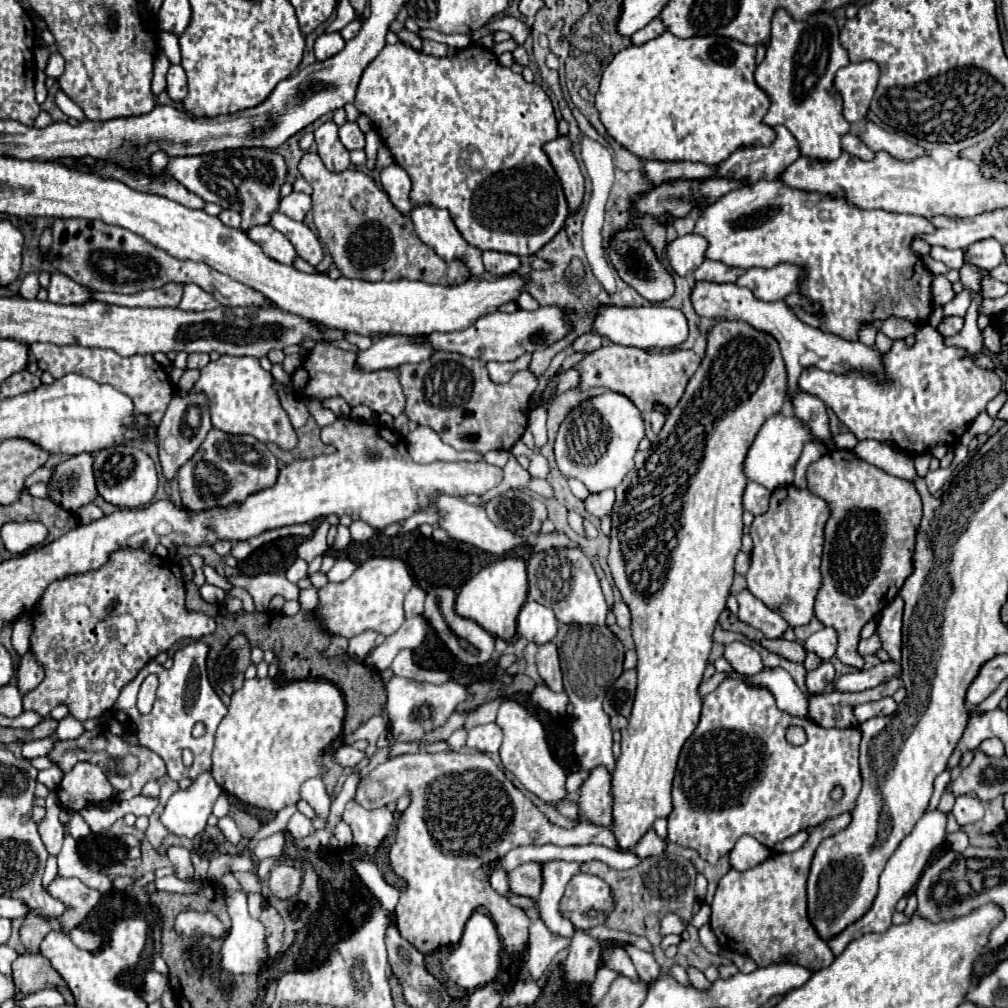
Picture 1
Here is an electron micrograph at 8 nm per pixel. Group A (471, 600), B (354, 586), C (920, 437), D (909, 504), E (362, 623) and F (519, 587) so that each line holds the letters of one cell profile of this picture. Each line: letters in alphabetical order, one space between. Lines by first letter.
A F
B E
C
D

